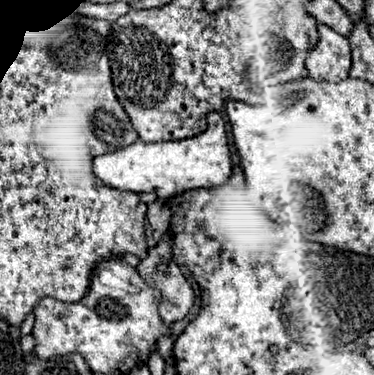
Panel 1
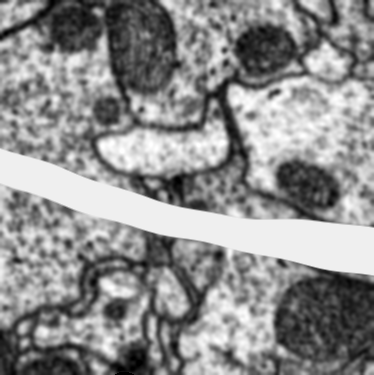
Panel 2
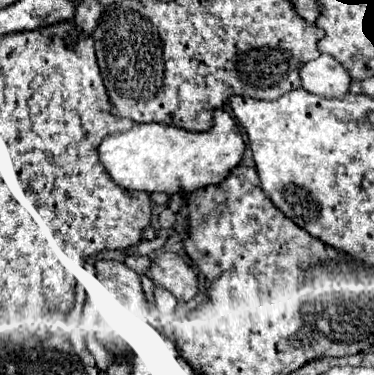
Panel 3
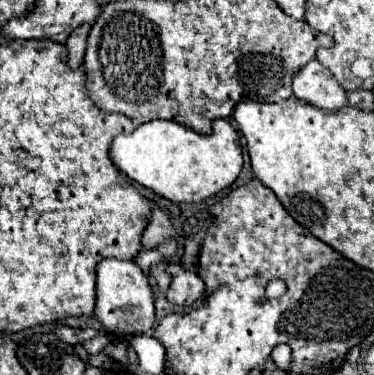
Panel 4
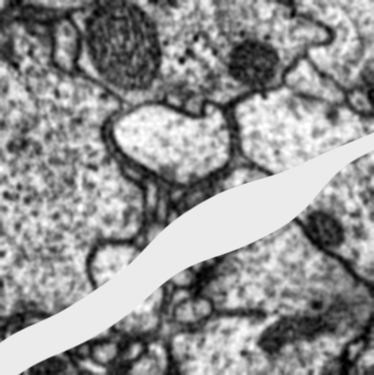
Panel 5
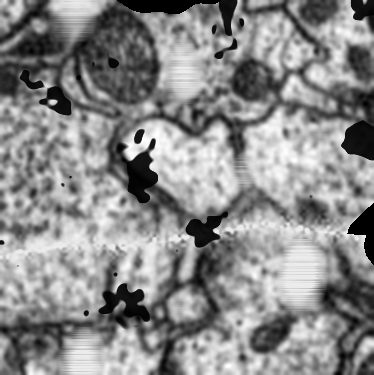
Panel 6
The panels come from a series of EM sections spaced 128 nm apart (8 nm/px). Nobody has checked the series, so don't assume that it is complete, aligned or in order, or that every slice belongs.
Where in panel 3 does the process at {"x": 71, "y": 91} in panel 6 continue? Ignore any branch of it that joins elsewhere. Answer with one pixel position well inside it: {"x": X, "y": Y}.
{"x": 86, "y": 16}

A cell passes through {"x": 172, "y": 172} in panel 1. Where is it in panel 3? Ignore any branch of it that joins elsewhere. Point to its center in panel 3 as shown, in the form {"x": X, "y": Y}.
{"x": 153, "y": 157}

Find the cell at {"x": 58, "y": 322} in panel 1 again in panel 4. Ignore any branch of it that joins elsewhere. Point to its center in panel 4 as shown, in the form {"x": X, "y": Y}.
{"x": 125, "y": 302}

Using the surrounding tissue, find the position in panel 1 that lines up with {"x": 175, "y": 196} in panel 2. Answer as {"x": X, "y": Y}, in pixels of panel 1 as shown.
{"x": 178, "y": 215}

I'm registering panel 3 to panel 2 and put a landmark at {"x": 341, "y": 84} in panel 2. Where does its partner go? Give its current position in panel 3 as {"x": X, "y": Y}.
{"x": 340, "y": 96}

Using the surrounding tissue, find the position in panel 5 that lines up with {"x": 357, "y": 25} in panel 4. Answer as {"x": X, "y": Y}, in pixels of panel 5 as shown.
{"x": 352, "y": 16}

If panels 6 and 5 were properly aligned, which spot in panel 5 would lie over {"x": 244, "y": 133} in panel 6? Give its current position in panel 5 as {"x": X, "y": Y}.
{"x": 242, "y": 120}

